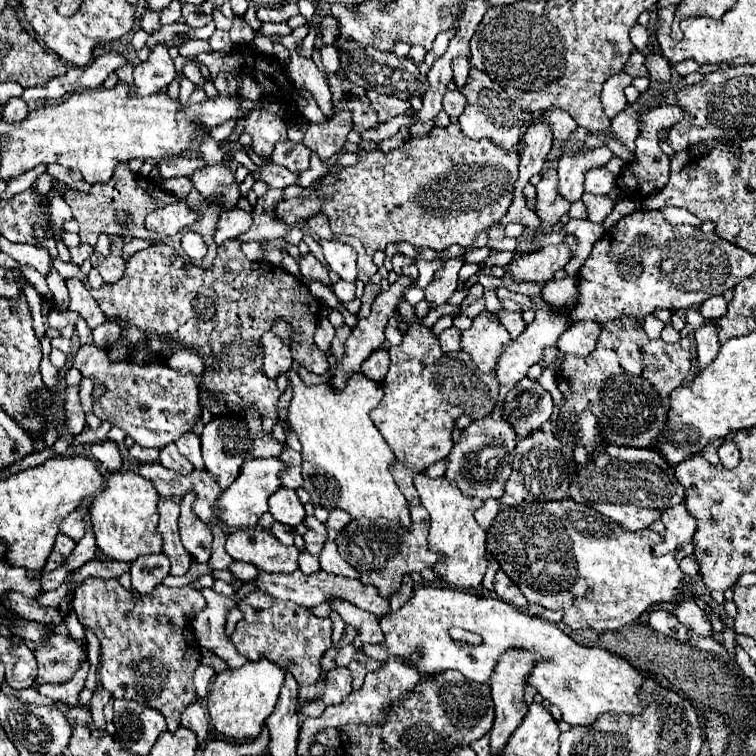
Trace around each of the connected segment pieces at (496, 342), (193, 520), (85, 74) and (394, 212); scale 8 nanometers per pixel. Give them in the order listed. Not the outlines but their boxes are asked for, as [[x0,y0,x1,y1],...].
[[462,312,512,370],[180,490,212,562],[22,52,128,102],[316,124,524,254]]

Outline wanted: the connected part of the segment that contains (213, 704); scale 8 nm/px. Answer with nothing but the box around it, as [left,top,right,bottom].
[208,658,284,742]

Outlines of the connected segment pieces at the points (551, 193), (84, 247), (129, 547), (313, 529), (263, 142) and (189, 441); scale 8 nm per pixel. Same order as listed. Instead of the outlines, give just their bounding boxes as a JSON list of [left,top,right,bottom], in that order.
[[536,166,568,232],[70,244,94,264],[90,472,162,562],[304,516,326,556],[230,108,286,156],[176,432,204,470]]

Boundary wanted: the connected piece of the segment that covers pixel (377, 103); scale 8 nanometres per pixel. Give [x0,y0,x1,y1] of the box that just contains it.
[368,90,410,122]

